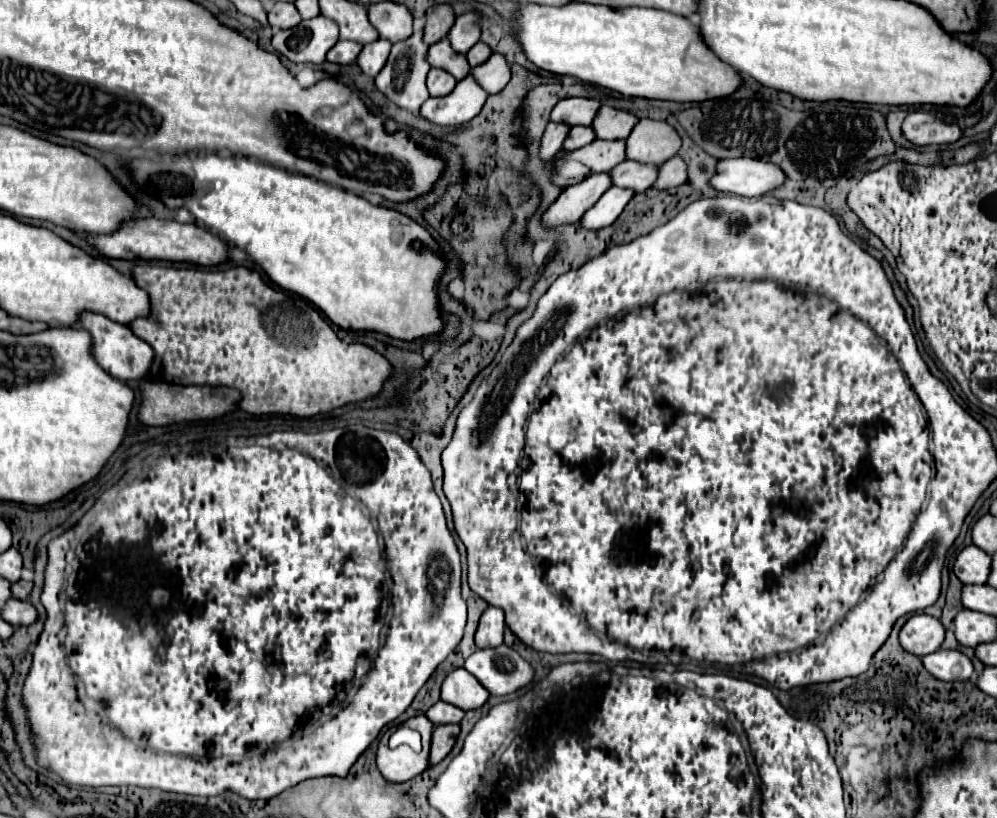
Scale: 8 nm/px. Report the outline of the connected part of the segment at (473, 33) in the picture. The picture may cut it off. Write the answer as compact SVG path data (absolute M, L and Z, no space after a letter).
M465 12L455 20L455 26L449 32L449 40L455 52L469 52L481 38L481 20L477 12Z

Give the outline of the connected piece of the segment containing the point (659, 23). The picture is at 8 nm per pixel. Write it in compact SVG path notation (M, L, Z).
M571 2L559 8L521 4L513 32L537 68L569 74L631 98L703 102L727 98L743 84L739 72L703 44L693 20L665 10L615 10L587 2Z

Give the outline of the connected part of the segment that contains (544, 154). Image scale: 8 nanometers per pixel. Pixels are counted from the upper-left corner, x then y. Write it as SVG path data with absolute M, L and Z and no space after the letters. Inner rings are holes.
M549 122L545 134L543 134L543 140L541 140L541 158L543 160L551 160L557 150L561 150L563 146L563 140L567 138L571 126L563 124L563 122Z

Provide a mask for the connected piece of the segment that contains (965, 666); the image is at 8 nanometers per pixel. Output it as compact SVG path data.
M937 650L923 656L925 668L939 680L969 680L973 674L973 662L959 650Z

